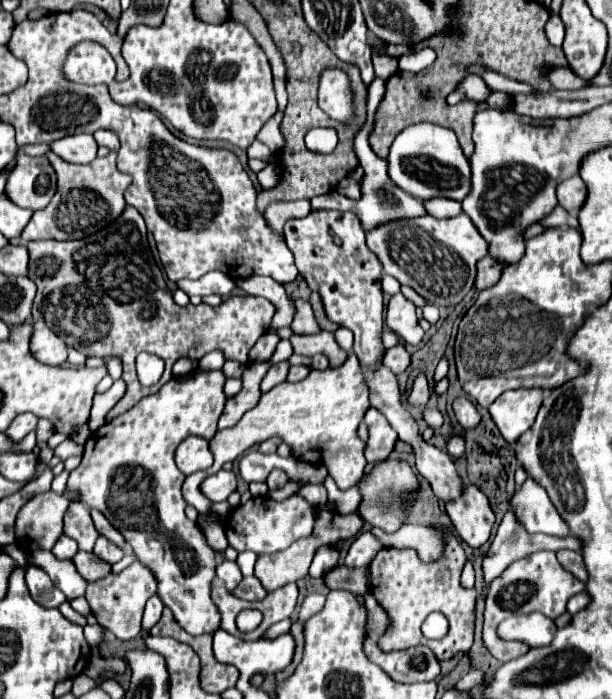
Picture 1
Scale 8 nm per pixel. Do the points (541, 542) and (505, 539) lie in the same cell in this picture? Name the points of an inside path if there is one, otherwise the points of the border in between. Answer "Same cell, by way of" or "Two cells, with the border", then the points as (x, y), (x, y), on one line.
Same cell, by way of (523, 548)

